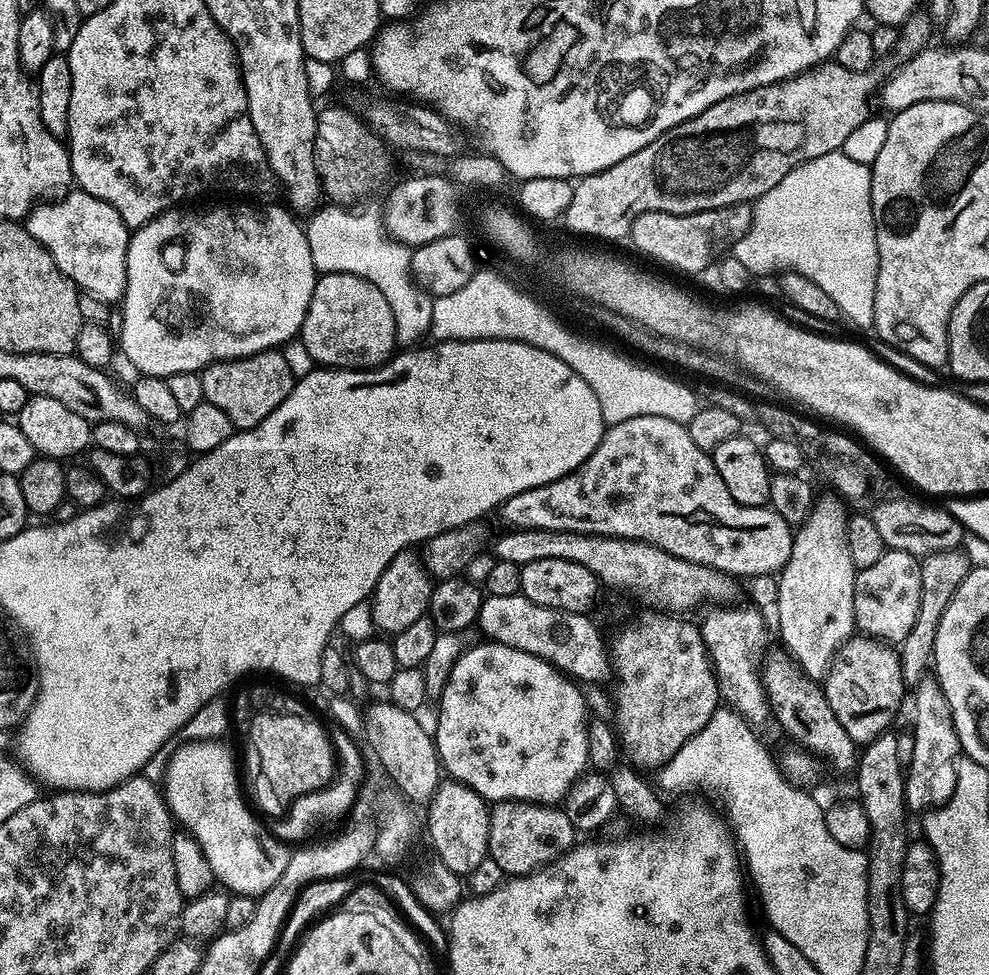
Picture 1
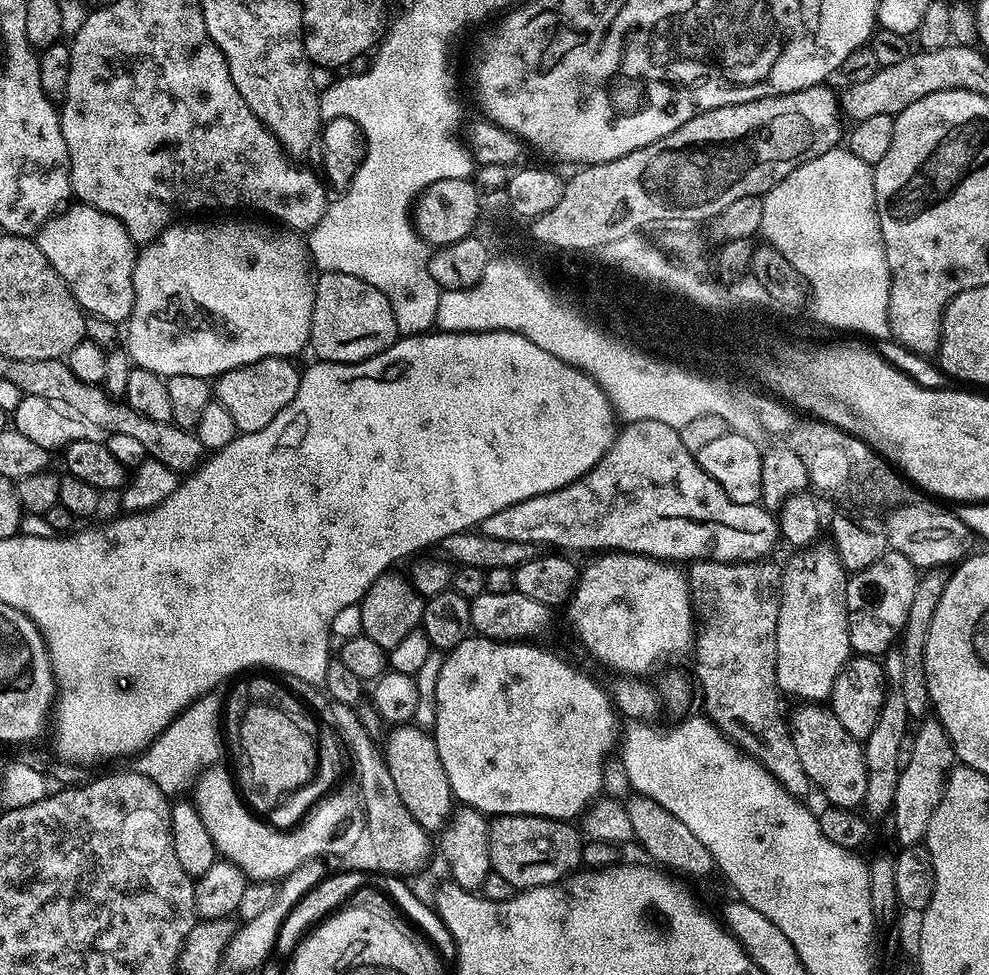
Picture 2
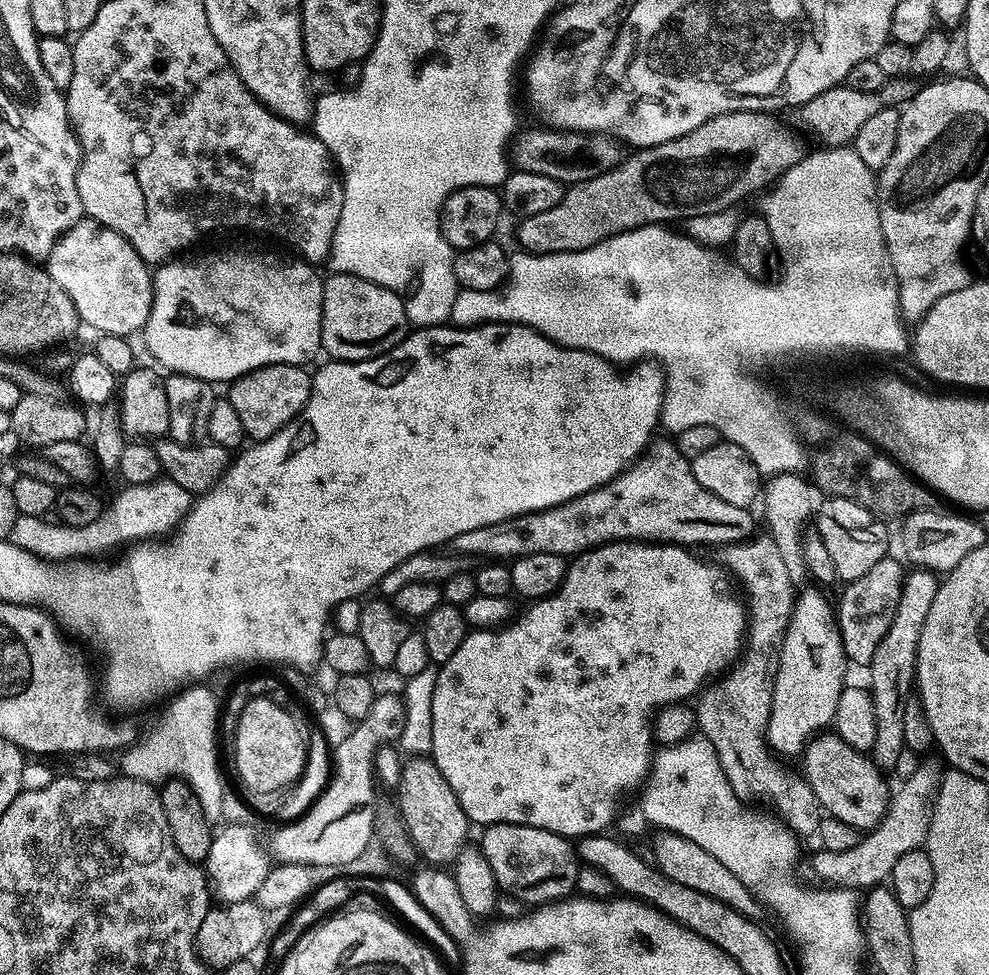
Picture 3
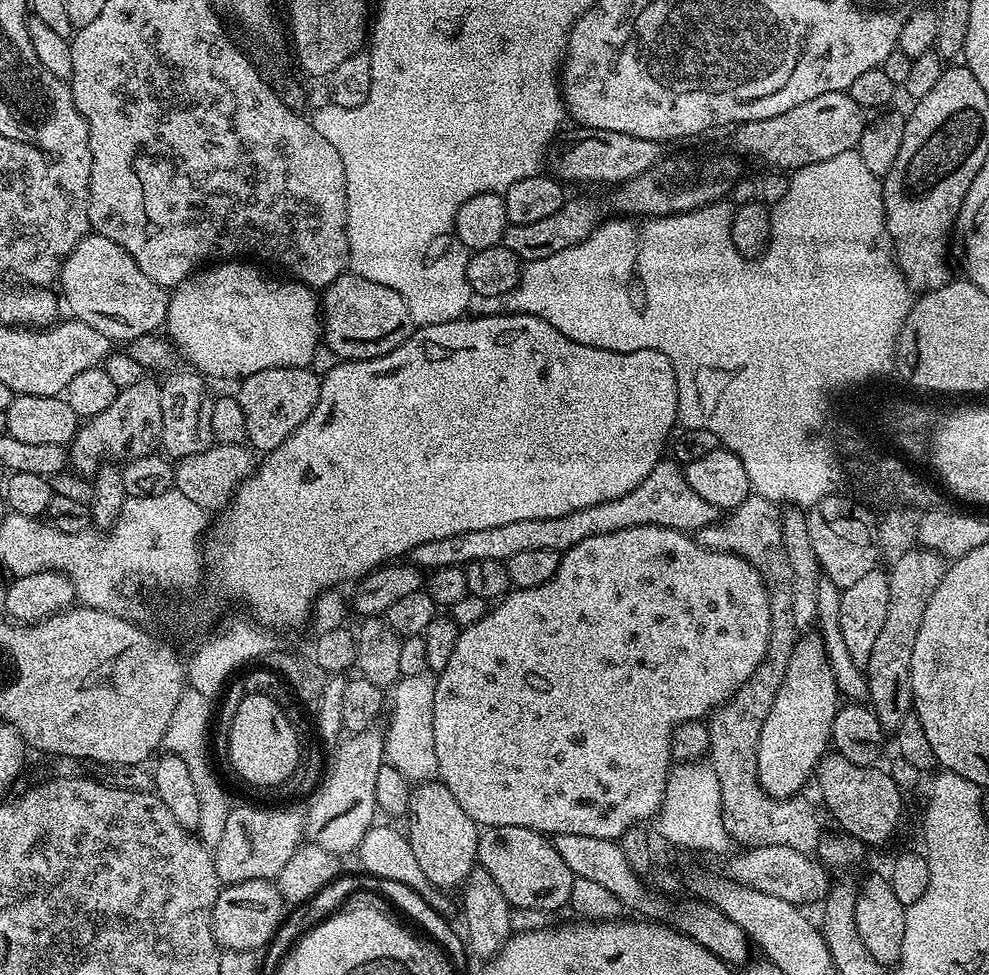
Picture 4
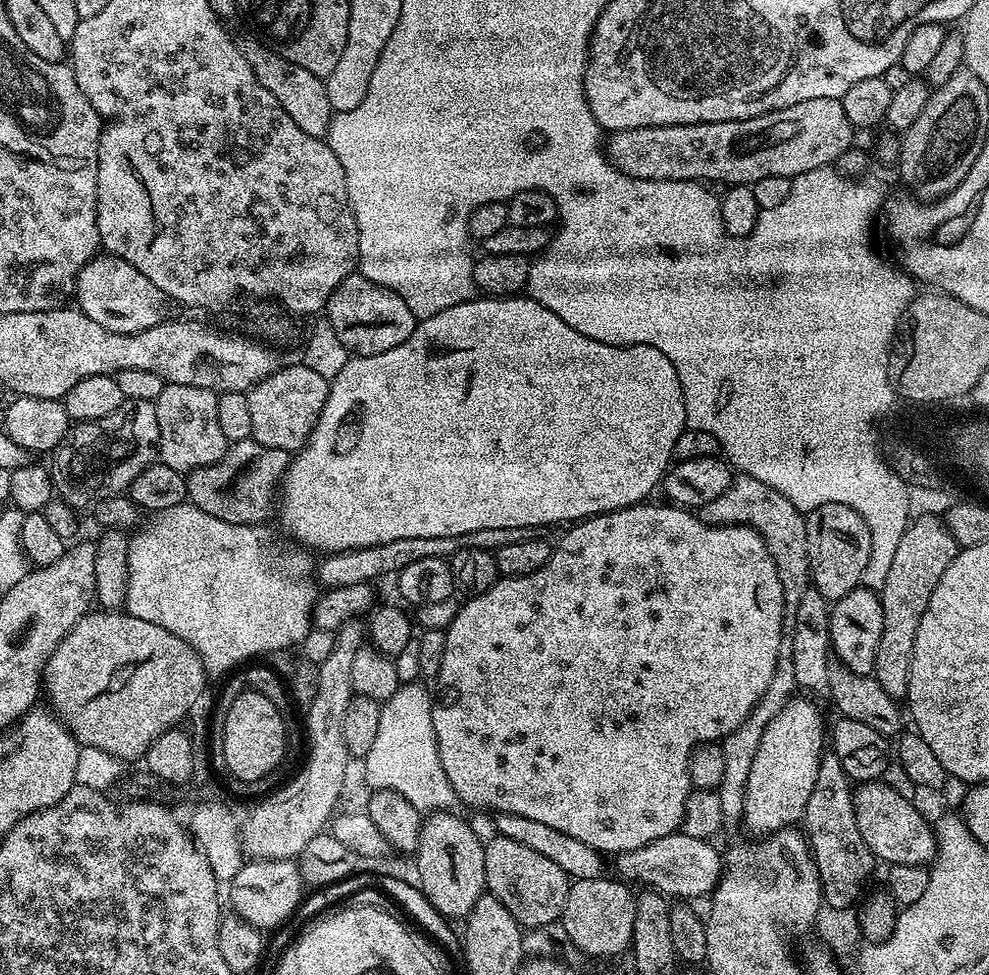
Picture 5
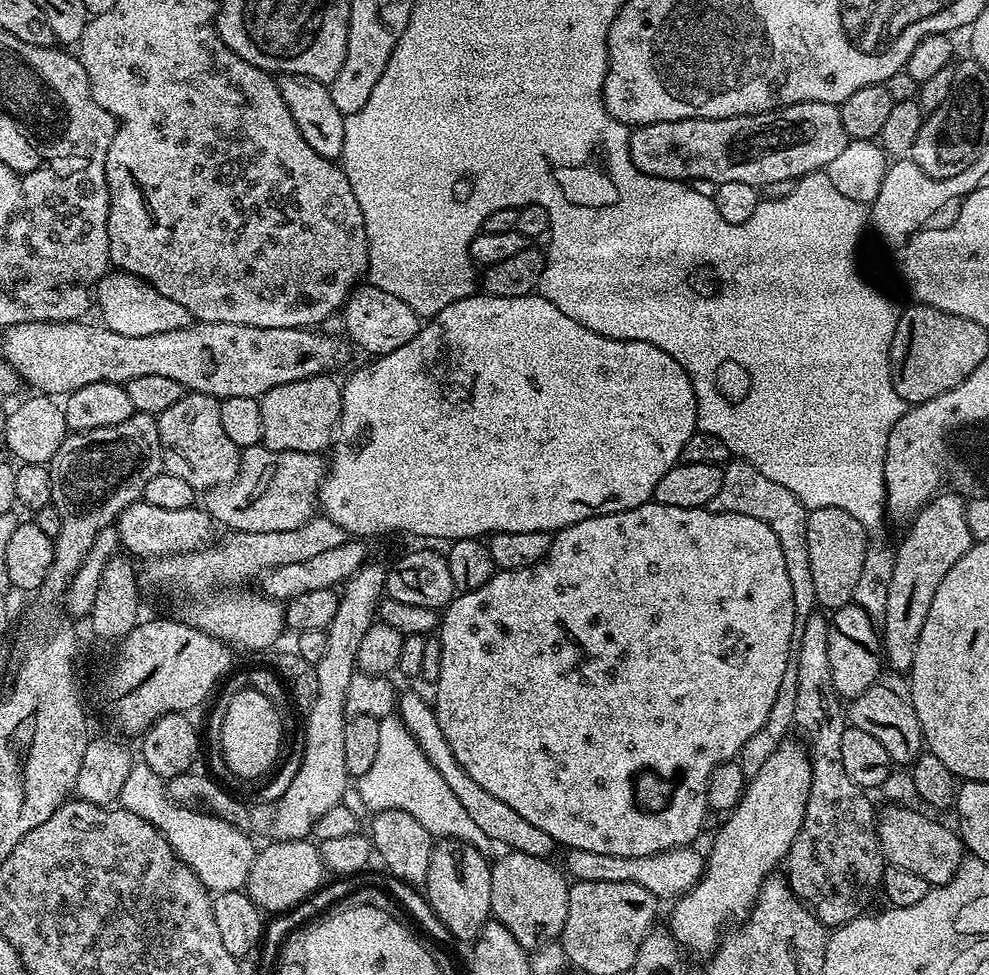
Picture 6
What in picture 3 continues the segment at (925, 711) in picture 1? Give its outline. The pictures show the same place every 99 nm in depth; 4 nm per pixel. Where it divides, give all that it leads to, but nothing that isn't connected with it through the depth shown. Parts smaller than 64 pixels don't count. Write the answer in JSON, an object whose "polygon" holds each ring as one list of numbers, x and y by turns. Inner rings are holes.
{"polygon":[[925,759,910,774,910,778,899,781,900,789,893,791,888,797,888,810,875,828,865,831,856,846,841,852,818,851,812,860,812,866,825,883,851,888,853,890,869,890,883,885,894,870,894,862,902,858,902,854,910,854,910,850,924,848,928,831,932,804,940,789,942,768,932,760]]}

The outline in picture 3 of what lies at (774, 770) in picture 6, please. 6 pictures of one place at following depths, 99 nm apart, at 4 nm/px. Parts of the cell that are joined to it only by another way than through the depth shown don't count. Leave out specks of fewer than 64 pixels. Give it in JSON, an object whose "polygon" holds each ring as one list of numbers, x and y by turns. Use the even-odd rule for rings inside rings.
{"polygon":[[812,587,795,597,774,682,768,747,784,758,799,757,812,736,835,721,838,698,846,686,846,657,840,637,840,621,833,601,831,604,819,592,819,587]]}

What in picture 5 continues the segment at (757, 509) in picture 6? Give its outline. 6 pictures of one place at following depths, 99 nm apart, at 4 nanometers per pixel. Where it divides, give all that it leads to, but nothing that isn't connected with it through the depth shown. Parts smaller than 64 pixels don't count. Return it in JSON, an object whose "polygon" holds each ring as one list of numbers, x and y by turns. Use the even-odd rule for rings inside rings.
{"polygon":[[736,474,728,489,718,494,714,502,703,504,698,509,698,515,707,524,744,524,761,536,778,566,778,578,782,582,784,595,784,615,792,617,798,610,798,602,802,602,802,594,806,594,812,582,806,546,805,513,796,508,790,498,778,494,774,486,766,486,766,482,758,482,758,478]]}

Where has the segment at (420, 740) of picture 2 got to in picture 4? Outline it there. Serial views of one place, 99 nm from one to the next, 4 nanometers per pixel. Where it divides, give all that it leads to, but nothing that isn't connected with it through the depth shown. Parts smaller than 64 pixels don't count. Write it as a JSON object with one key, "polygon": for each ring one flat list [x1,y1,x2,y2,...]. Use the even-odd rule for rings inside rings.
{"polygon":[[433,778,420,782,408,793,408,815,406,817,406,835,410,842,410,850,414,854,422,874,434,888,449,890,459,889,464,879,477,867,476,838,478,826,458,806,458,798,450,794,450,790,439,779]]}

